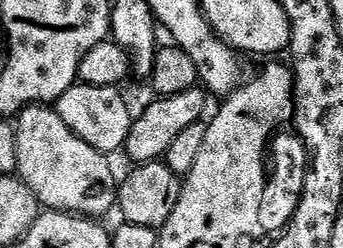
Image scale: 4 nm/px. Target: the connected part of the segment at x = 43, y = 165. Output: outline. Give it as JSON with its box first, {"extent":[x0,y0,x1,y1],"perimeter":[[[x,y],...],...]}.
{"extent":[16,105,119,217],"perimeter":[[[35,105],[25,107],[16,116],[16,153],[18,154],[17,174],[36,193],[38,200],[42,202],[43,208],[51,211],[65,211],[72,215],[83,217],[103,217],[111,210],[115,210],[118,201],[119,183],[113,179],[109,169],[107,156],[101,155],[88,141],[80,141],[68,125],[58,115],[57,110],[50,105]]]}

